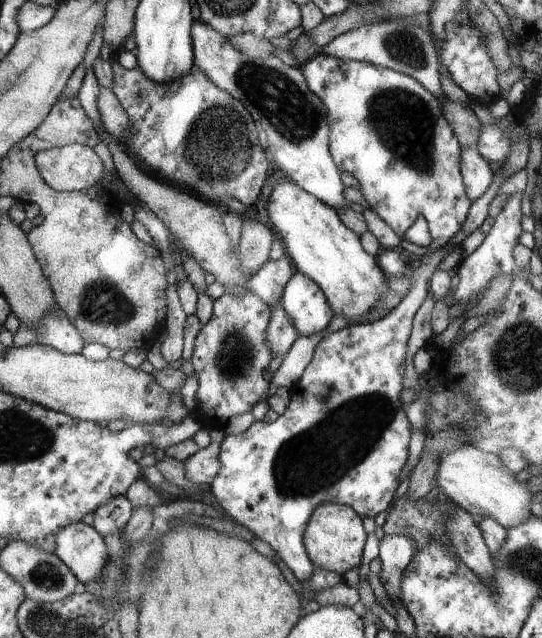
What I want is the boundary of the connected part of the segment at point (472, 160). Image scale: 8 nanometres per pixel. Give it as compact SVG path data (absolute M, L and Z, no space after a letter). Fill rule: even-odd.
M476 146L462 149L462 173L472 202L476 202L489 189L495 177L494 165L477 151Z

